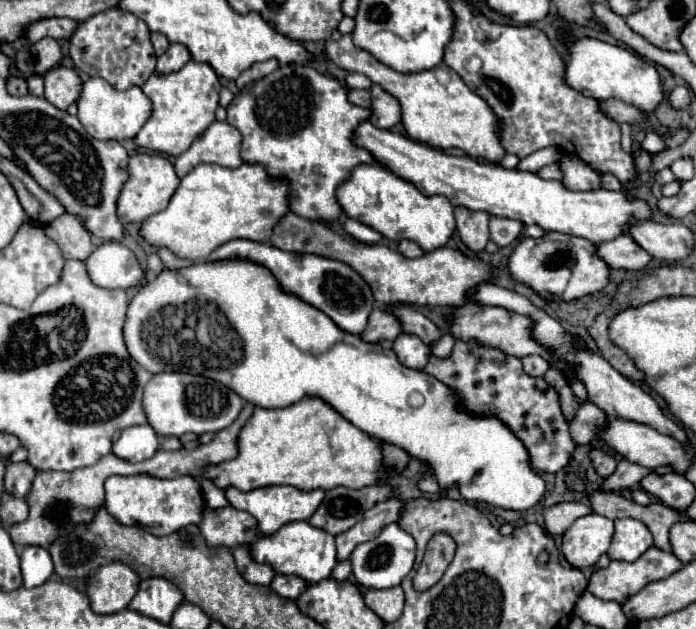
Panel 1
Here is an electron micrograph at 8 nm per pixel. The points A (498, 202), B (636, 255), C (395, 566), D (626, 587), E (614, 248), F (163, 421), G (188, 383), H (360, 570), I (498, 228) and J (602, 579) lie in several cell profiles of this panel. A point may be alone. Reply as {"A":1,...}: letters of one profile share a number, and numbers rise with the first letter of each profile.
{"A":1,"B":2,"C":3,"D":4,"E":2,"F":5,"G":5,"H":3,"I":6,"J":4}

